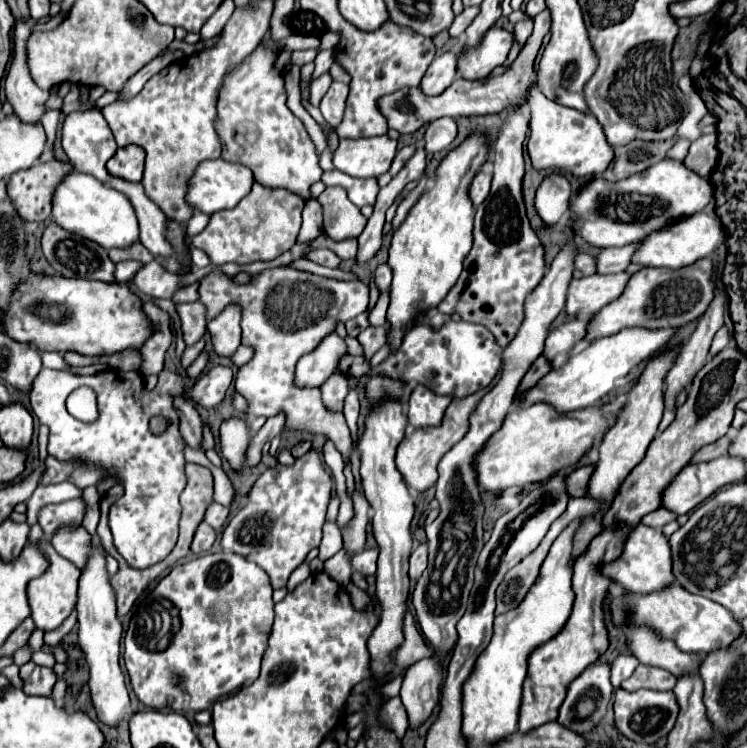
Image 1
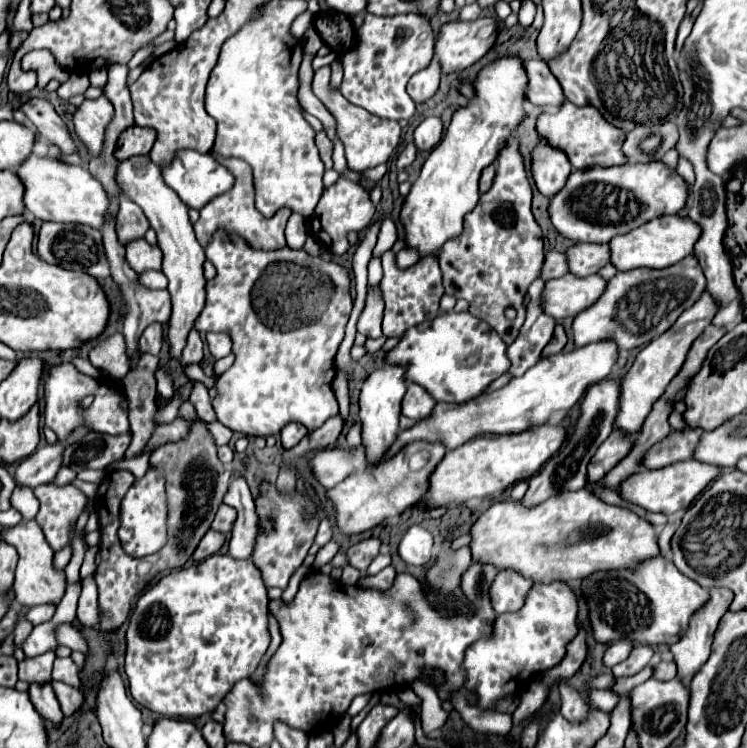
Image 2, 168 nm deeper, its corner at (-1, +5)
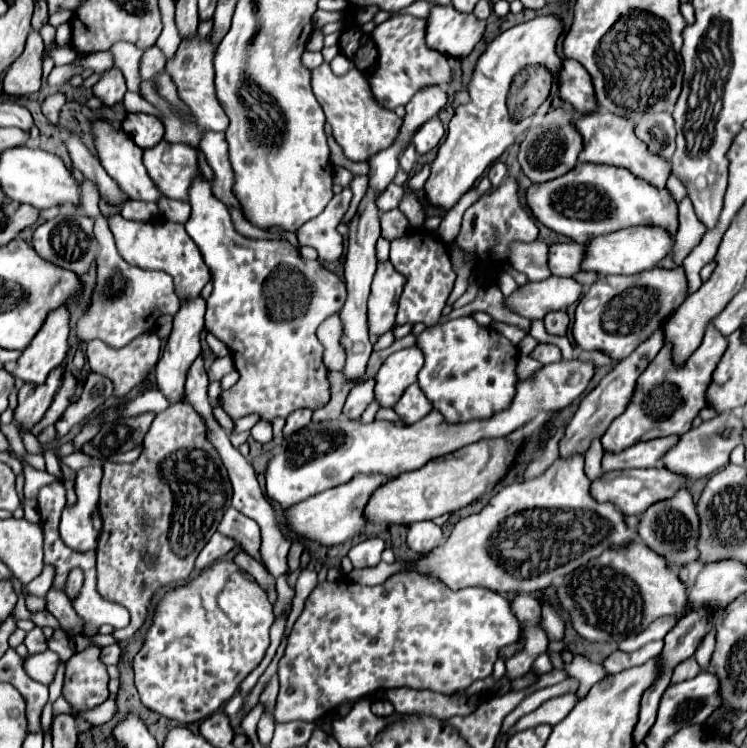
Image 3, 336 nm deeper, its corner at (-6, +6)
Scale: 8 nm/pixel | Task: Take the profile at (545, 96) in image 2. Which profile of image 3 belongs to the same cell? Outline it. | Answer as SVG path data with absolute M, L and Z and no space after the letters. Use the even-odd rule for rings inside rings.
M564 60L560 72L558 72L558 96L572 104L572 108L578 114L588 114L598 108L594 100L594 88L590 90L590 74L582 70L578 62ZM592 96L592 104L590 104Z

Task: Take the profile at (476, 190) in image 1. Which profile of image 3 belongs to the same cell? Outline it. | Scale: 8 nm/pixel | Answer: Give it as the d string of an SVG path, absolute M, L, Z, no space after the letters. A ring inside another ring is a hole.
M494 162L494 164L490 166L490 170L488 170L488 178L490 178L492 186L494 186L494 188L500 186L502 180L504 180L504 176L506 176L506 164L504 164L504 162Z

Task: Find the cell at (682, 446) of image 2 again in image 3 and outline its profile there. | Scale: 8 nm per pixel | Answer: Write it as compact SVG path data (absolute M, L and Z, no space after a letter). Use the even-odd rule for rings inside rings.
M666 436L648 442L638 442L620 454L604 452L602 466L606 472L624 470L624 468L658 468L662 466L662 458L666 456L666 450L670 450L670 446L678 442L678 438L680 436Z

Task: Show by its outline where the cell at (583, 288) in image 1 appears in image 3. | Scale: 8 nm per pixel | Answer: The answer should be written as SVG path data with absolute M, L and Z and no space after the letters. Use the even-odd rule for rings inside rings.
M550 276L542 282L528 282L520 286L510 298L508 306L528 320L544 318L548 312L566 310L582 296L582 284L574 278Z

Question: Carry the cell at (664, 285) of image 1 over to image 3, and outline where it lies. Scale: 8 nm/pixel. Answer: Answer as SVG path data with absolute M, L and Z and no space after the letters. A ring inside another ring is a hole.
M682 266L666 270L652 268L632 276L602 276L576 308L574 340L582 350L600 350L614 360L630 356L654 330L658 330L686 300L688 280Z

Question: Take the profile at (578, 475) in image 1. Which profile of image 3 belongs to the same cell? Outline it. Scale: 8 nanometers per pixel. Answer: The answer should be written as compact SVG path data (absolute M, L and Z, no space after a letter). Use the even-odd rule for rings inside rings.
M710 324L702 344L694 354L686 360L684 366L674 366L670 360L670 346L662 348L654 362L646 368L646 372L638 378L634 396L626 408L626 414L616 418L610 424L610 430L602 436L602 446L604 450L610 452L622 452L634 446L636 442L646 442L654 440L660 436L672 436L672 434L684 434L690 430L692 420L698 416L698 412L706 406L704 402L704 392L712 380L712 372L724 354L728 346L728 340L718 334L718 330ZM656 414L656 416L654 416Z

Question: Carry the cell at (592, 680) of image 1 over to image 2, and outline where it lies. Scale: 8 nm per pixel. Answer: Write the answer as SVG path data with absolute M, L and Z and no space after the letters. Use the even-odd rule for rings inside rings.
M621 639L621 641L613 641L611 645L609 645L609 649L607 649L607 653L605 653L605 657L603 657L603 661L605 661L605 665L609 665L609 667L613 667L613 665L617 665L617 663L621 663L629 653L631 653L631 649L635 647L635 643L633 641L629 641L629 639Z

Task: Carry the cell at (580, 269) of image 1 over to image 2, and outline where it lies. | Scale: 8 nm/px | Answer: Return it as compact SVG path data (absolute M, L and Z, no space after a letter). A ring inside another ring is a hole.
M547 251L545 253L545 261L543 261L543 269L539 273L539 279L543 281L549 281L549 279L555 279L555 277L561 277L569 273L567 267L565 267L565 255L559 253L559 251Z

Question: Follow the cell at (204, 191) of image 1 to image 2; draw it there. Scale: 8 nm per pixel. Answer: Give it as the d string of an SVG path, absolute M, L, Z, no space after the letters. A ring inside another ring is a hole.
M191 149L177 151L171 163L161 165L161 175L163 175L165 185L169 185L179 195L179 199L191 209L201 209L205 203L209 203L209 199L233 187L233 175L225 167L219 167L219 163L211 159L211 155L203 155Z

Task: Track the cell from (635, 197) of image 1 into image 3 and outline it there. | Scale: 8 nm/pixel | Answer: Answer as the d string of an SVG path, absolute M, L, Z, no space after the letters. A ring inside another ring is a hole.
M578 162L568 174L546 184L534 184L528 190L528 206L542 224L578 244L588 244L596 236L638 224L658 224L672 236L678 228L678 204L668 188L658 190L646 180L632 176L626 168L606 164Z

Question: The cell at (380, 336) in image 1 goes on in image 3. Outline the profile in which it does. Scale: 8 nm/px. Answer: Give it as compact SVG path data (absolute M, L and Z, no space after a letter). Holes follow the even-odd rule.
M390 262L378 264L378 270L372 282L372 292L368 298L370 334L382 336L394 328L394 318L396 318L402 286L404 286L404 276L398 274Z

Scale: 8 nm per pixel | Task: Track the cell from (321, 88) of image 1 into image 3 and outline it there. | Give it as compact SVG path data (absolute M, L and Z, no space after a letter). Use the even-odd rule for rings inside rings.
M324 62L322 66L312 70L312 90L324 108L326 120L332 126L332 134L336 142L344 148L346 158L354 162L366 162L380 150L386 150L394 144L398 130L402 126L402 118L398 118L392 110L382 110L374 98L370 96L370 88L360 70L352 68L344 76L334 76L330 66Z

